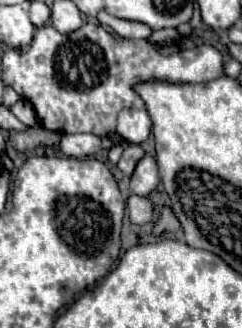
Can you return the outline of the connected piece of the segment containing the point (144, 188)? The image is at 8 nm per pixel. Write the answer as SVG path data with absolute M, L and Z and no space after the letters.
M151 156L141 158L141 162L137 164L133 176L131 176L131 184L129 190L137 196L149 196L159 184L159 172L157 172L157 164Z

